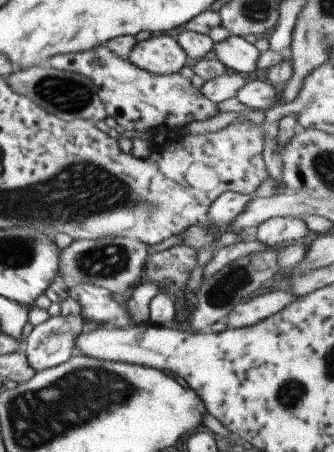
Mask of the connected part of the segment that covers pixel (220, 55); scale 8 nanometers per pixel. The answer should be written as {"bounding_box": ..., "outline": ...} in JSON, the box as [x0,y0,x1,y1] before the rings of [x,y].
{"bounding_box":[211,35,260,76],"outline":[[[229,35],[214,44],[211,56],[218,59],[228,71],[246,76],[257,68],[260,53],[254,44],[249,44],[239,35]]]}

